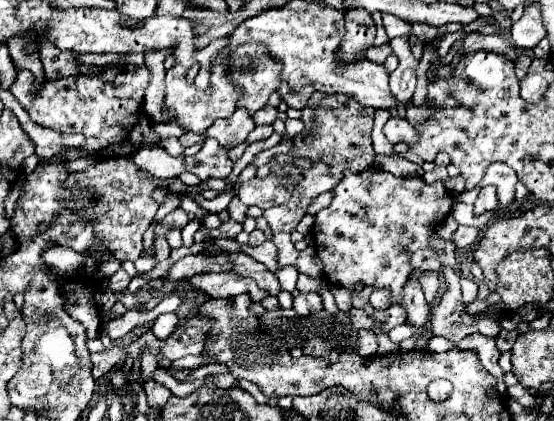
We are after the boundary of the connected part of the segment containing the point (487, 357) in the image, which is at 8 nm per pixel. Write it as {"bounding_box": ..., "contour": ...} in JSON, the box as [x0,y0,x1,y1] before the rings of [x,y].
{"bounding_box":[456,332,504,380],"contour":[[[474,332],[474,334],[468,334],[466,338],[462,338],[460,342],[456,342],[456,348],[458,348],[458,350],[476,350],[482,366],[484,366],[494,378],[498,378],[498,380],[504,378],[504,372],[502,372],[502,368],[498,366],[500,350],[496,348],[494,338],[488,338],[488,336],[482,336],[482,334]]]}

